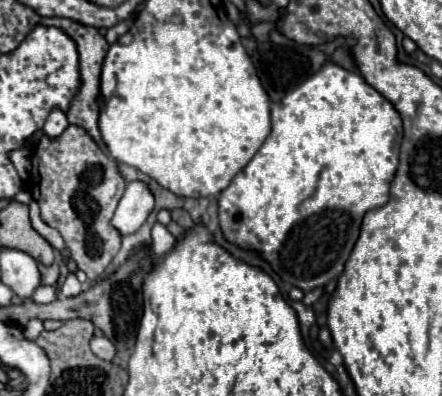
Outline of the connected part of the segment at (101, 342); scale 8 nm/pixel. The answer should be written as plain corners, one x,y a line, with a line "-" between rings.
95,335
95,337
91,339
91,351
93,351
97,357
105,359
105,361
113,361
113,357
115,357
115,353
117,353
117,349
113,347
113,343
111,343
109,339
105,339
105,335

